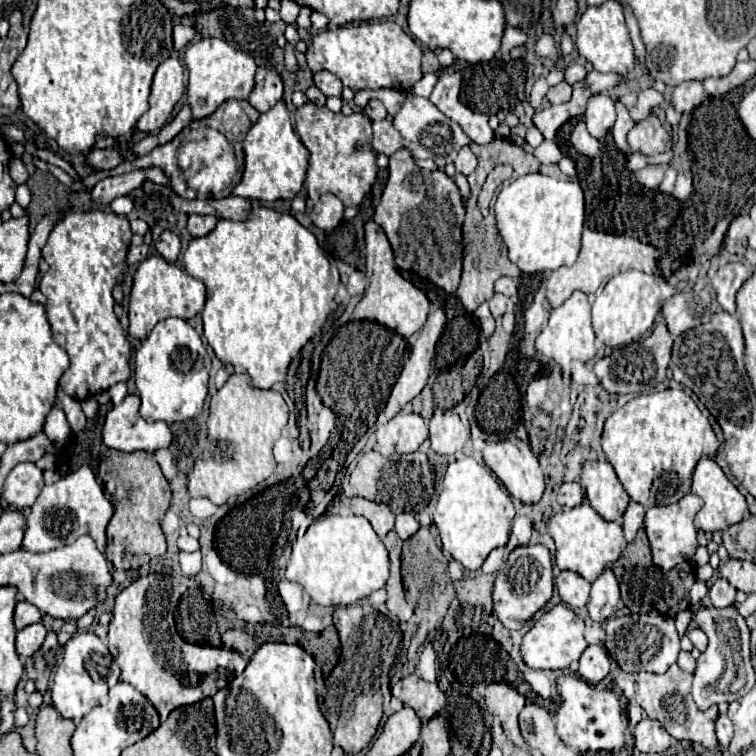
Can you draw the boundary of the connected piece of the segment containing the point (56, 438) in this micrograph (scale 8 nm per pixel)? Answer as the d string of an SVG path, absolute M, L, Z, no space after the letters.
M55 407L51 411L51 415L47 417L47 423L45 423L45 431L43 431L53 443L65 443L71 435L71 427L65 419L65 413L61 407Z

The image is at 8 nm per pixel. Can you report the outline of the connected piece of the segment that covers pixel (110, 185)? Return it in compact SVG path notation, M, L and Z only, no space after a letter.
M159 167L135 169L135 171L125 173L125 175L119 175L119 177L107 177L107 179L103 179L103 181L99 181L99 183L91 189L91 199L93 199L97 205L109 205L115 197L127 195L129 191L139 189L145 179L169 187L169 181L167 181L165 173L163 173Z

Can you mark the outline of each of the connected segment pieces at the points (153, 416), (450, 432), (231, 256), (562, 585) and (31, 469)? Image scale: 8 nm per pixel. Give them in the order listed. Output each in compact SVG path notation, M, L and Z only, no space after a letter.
M179 317L159 321L135 353L135 385L145 421L187 421L203 411L211 359L199 333Z
M435 409L429 423L431 449L441 455L455 455L463 449L469 429L461 423L459 415L449 409Z
M255 207L245 221L219 219L209 235L191 239L183 253L183 265L191 277L201 279L207 287L203 327L207 343L213 347L215 355L234 370L231 375L249 373L255 387L280 393L291 359L315 333L321 331L331 311L335 291L331 287L331 265L321 253L315 235L289 213Z
M561 571L555 579L555 585L557 585L557 591L561 595L561 601L565 605L569 605L571 609L583 607L589 599L591 583L581 579L581 575L577 575L573 571Z
M19 463L3 483L3 499L15 509L27 509L35 503L43 487L43 471L35 463Z

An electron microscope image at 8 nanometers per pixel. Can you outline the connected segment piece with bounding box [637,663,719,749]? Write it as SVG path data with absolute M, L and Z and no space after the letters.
M677 663L661 675L637 673L637 701L645 709L647 717L661 721L661 725L667 729L667 733L673 739L697 741L707 749L717 747L717 735L715 735L715 719L719 715L717 707L711 707L709 711L697 709L697 705L691 699L691 675L681 671Z

